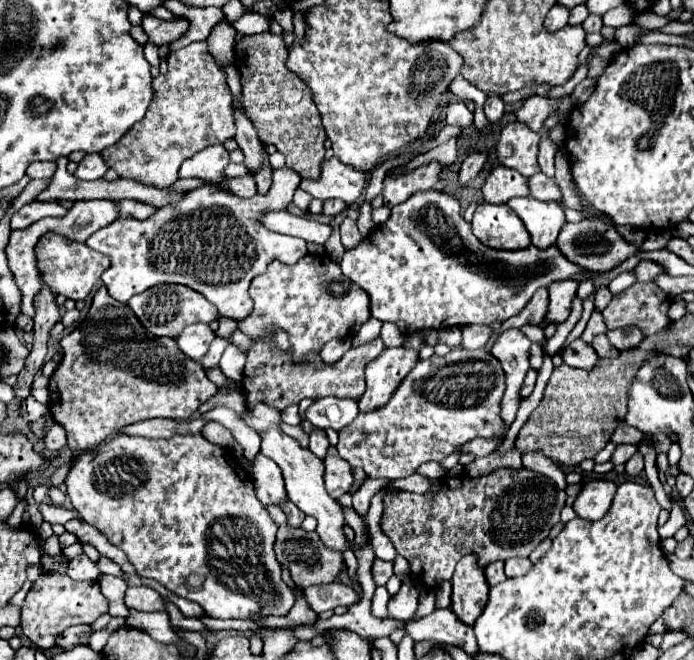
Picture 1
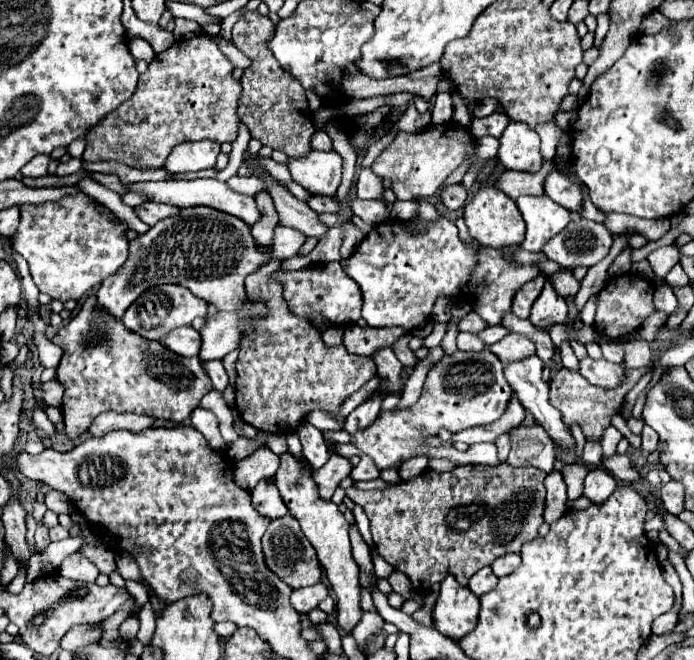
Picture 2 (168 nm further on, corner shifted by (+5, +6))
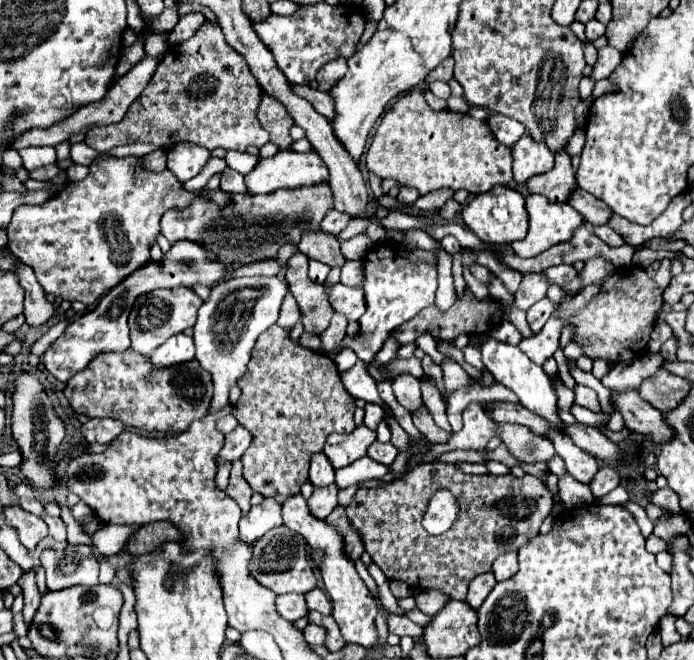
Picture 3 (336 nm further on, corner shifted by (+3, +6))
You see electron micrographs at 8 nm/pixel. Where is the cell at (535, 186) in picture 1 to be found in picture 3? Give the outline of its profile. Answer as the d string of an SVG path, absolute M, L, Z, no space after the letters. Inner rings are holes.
M577 188L575 194L571 194L567 204L571 204L575 210L579 210L589 224L607 224L613 216L613 212L607 208L605 202L599 202L599 198L583 192L581 188Z

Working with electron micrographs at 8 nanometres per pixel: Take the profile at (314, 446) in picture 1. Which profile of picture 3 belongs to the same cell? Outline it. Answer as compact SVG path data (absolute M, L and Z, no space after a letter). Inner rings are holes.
M315 454L311 460L311 470L309 470L309 482L319 488L319 486L329 486L333 482L333 466L329 464L327 456L323 454Z

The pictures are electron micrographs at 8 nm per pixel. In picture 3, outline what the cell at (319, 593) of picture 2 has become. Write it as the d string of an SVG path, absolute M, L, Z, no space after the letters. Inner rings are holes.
M283 594L277 596L275 600L275 608L279 610L279 616L293 622L297 618L303 618L307 614L307 604L303 594Z

